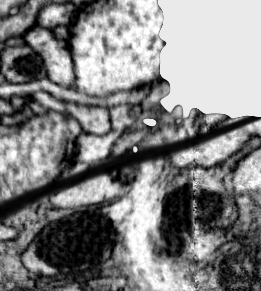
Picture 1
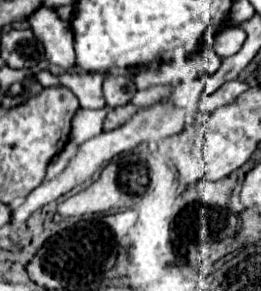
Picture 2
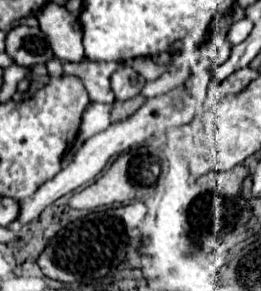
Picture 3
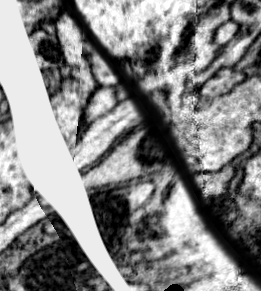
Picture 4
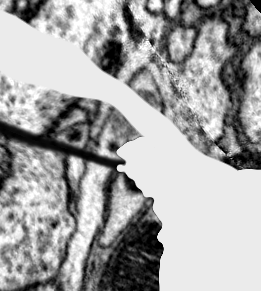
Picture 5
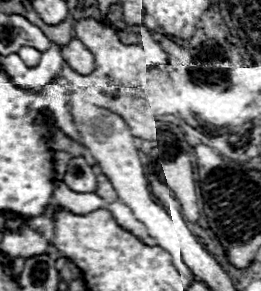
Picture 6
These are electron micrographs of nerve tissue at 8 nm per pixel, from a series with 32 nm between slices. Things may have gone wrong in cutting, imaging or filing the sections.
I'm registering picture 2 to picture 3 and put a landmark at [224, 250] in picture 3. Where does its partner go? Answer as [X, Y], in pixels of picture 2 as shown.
[209, 261]

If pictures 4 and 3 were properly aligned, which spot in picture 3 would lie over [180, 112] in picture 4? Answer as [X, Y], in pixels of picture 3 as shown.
[204, 101]

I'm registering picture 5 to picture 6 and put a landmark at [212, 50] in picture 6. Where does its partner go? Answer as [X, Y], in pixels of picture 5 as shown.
[258, 164]

